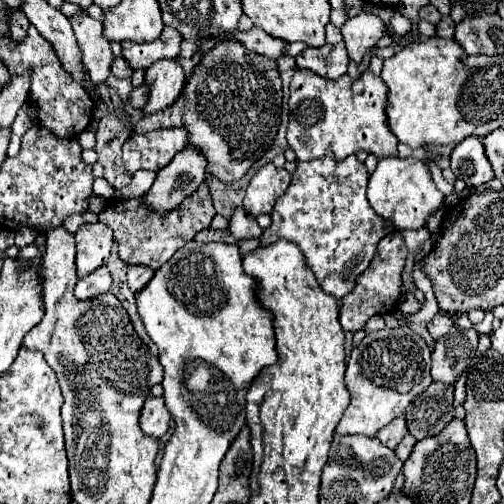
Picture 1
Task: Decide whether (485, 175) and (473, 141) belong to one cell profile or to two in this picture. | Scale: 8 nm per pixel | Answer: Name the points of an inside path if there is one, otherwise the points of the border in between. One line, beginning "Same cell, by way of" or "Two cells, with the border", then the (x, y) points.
Same cell, by way of (477, 159)

